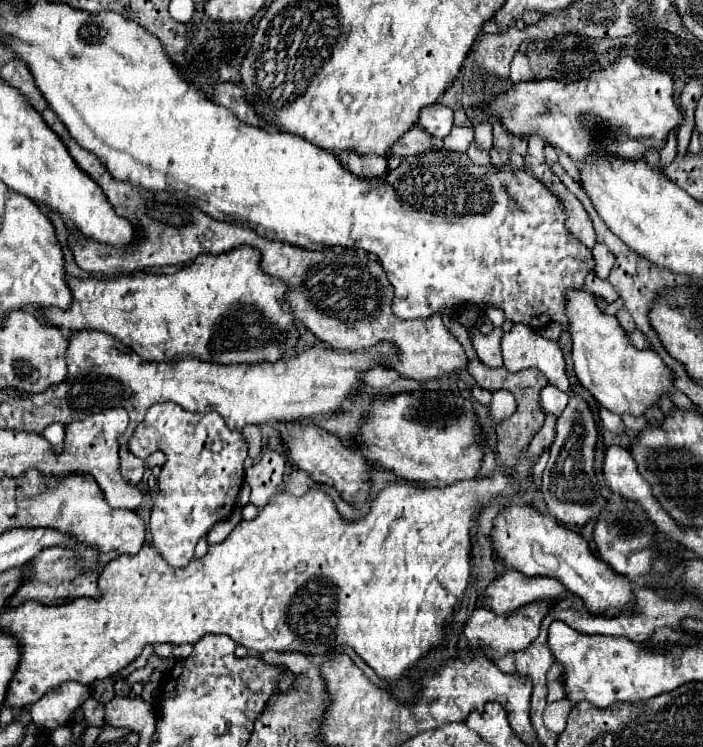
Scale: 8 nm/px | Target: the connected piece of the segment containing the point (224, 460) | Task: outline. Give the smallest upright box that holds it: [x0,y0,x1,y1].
[127,401,247,567]

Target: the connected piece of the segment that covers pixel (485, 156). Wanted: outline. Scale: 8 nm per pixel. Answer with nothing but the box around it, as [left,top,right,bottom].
[467,140,491,165]

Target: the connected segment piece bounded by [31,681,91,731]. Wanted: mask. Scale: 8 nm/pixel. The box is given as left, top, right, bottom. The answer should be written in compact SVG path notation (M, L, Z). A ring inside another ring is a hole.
M63 683L57 689L45 693L37 703L31 705L33 721L37 727L55 731L57 727L65 727L69 715L83 705L83 701L91 695L91 689L79 683Z

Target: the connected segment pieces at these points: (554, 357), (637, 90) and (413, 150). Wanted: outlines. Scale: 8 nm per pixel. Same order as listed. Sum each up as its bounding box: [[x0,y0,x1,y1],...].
[[501,325,567,385],[485,57,683,163],[389,125,435,157]]

